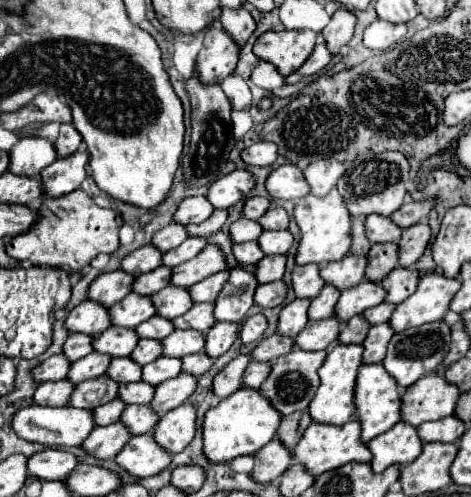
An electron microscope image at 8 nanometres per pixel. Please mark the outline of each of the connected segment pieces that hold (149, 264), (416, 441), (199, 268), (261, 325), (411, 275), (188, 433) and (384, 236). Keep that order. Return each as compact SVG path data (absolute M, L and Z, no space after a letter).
M148 244L148 246L142 246L142 248L130 252L122 260L120 270L124 270L126 274L132 274L132 276L138 276L138 274L144 274L144 272L158 268L162 264L160 260L162 260L162 252Z
M398 422L386 434L370 440L366 448L372 452L372 470L382 472L394 464L404 466L408 462L414 462L414 458L418 458L418 454L422 452L422 440L418 438L416 428Z
M208 244L198 256L194 256L190 262L182 262L178 266L172 268L172 276L170 276L170 284L172 286L192 286L194 282L204 280L210 274L216 274L220 270L226 270L226 260L224 254L218 246Z
M256 314L256 316L250 316L242 326L240 326L240 340L242 344L250 344L254 340L260 340L264 330L266 330L268 322L262 314Z
M396 266L390 274L386 274L386 278L380 284L386 290L384 302L388 304L404 302L410 294L414 294L416 284L418 284L418 272L414 268Z
M182 404L156 422L154 442L168 454L178 454L190 444L196 434L196 410L192 404Z
M370 214L366 218L366 238L376 244L376 242L398 242L400 238L400 228L394 226L394 222L390 222L388 218L382 218L378 214Z

